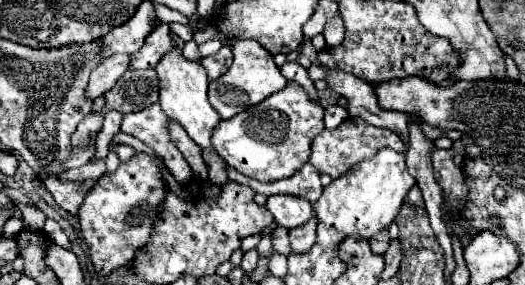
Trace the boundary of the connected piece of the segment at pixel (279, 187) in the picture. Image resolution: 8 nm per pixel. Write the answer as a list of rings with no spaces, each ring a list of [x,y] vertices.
[[[307,162],[299,172],[295,172],[291,178],[287,180],[279,180],[279,182],[269,182],[269,184],[261,184],[257,180],[251,180],[239,172],[235,172],[233,168],[227,168],[227,174],[233,182],[245,184],[249,188],[253,188],[255,192],[261,194],[291,194],[291,196],[299,196],[303,200],[315,202],[321,196],[321,180],[319,180],[319,172],[315,170],[315,166],[311,162]]]

